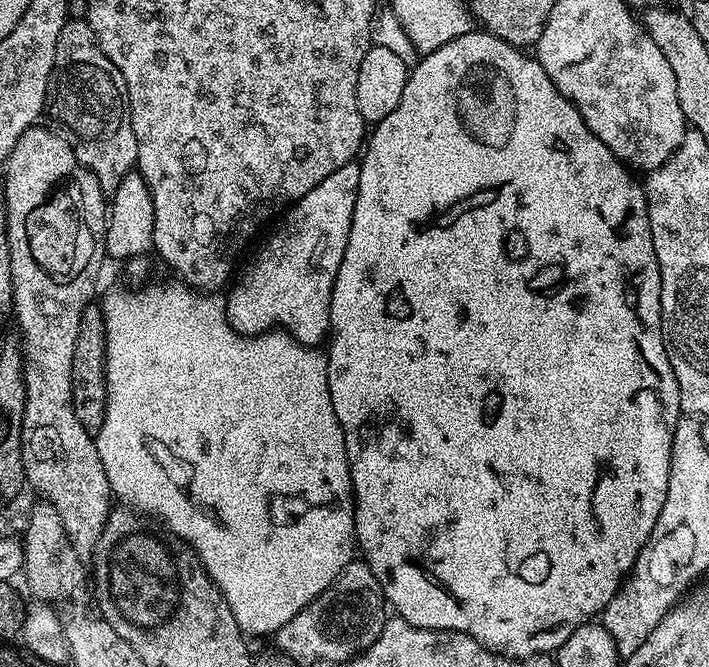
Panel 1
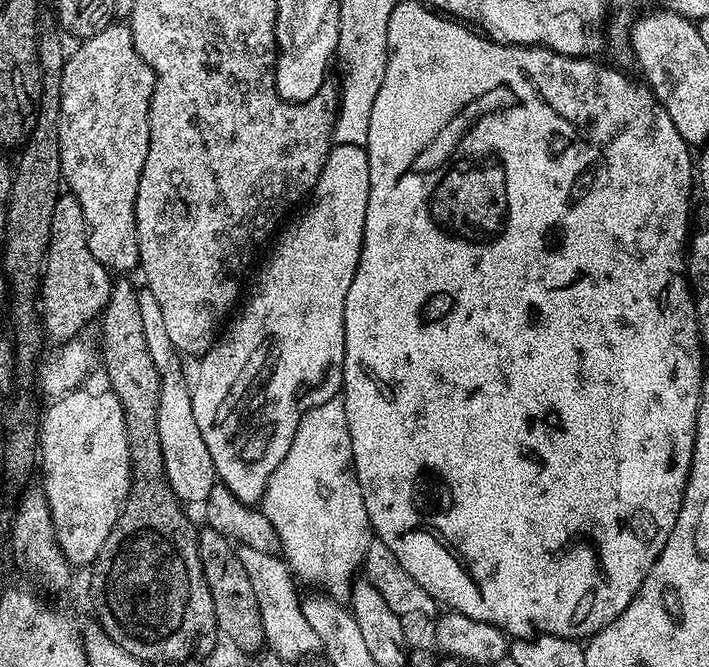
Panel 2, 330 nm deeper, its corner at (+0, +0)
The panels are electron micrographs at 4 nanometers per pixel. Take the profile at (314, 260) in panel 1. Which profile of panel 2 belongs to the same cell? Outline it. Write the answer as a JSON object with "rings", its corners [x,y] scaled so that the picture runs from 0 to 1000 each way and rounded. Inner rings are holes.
{"rings":[[[501,216],[470,219],[454,249],[454,261],[449,267],[446,280],[437,289],[440,307],[402,345],[401,355],[396,357],[395,367],[391,369],[389,379],[385,381],[384,391],[378,396],[378,403],[368,411],[367,421],[362,423],[361,433],[357,435],[355,445],[350,450],[350,457],[344,463],[341,463],[343,460],[337,463],[337,468],[340,466],[339,475],[333,481],[329,478],[309,499],[307,508],[296,526],[281,535],[278,546],[282,547],[276,552],[276,565],[272,562],[268,570],[274,625],[276,625],[279,640],[288,652],[291,670],[296,675],[296,687],[300,688],[306,721],[322,730],[326,741],[330,741],[344,756],[361,759],[371,751],[375,723],[381,723],[381,711],[386,711],[389,693],[403,687],[403,681],[409,675],[413,646],[420,639],[425,622],[436,618],[446,607],[460,603],[465,595],[481,592],[482,463],[488,453],[491,426],[499,423],[502,393],[505,381],[511,375],[511,363],[513,361],[513,301],[520,291],[522,249],[516,244],[515,223]]]}

